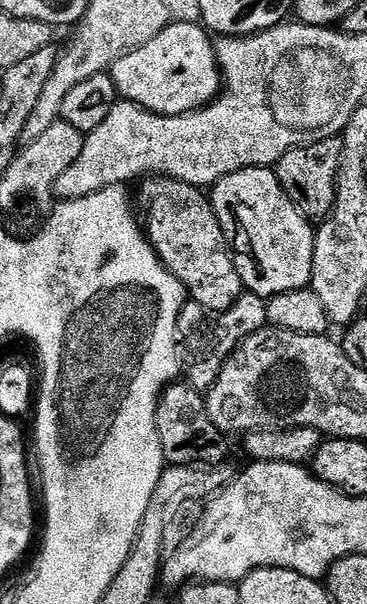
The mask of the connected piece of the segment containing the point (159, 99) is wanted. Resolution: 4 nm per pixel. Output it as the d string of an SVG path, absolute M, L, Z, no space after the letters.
M170 22L147 45L117 60L111 68L113 83L122 100L137 103L156 115L185 115L208 107L223 90L217 49L210 32L200 22Z

